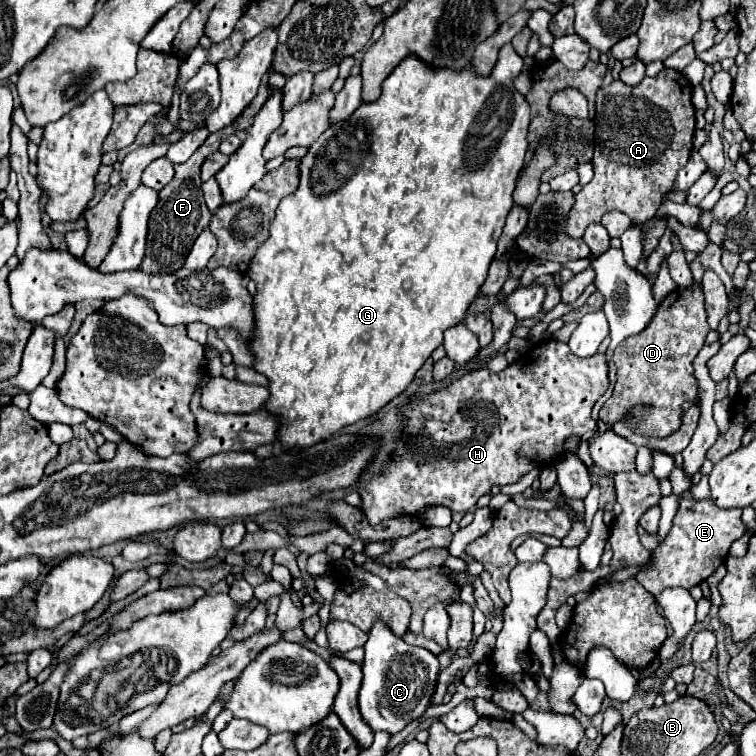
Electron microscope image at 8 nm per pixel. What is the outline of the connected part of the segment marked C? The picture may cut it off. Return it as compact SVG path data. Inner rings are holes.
M377 621L369 631L361 669L363 681L357 695L357 705L363 721L371 727L373 733L385 731L389 735L395 735L411 721L421 717L431 705L431 697L435 693L439 677L437 657L423 647L411 647L403 643L389 629L385 629L381 621Z

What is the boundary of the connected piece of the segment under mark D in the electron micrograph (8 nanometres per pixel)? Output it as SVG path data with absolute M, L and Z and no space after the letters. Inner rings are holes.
M695 285L693 291L677 289L667 295L657 307L653 323L649 323L641 335L627 339L615 349L613 361L617 367L617 381L611 397L599 411L599 419L605 425L625 423L629 429L645 437L667 437L677 431L683 417L683 403L689 405L699 401L693 359L705 345L707 333L709 325L699 285ZM635 405L645 405L641 415L629 415Z

